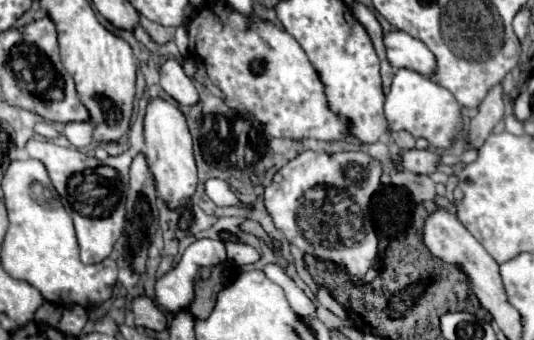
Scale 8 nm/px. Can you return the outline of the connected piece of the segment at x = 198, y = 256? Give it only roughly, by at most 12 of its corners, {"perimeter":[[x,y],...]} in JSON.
{"perimeter":[[196,240],[156,282],[172,314],[194,302],[200,268],[227,260],[224,242]]}

